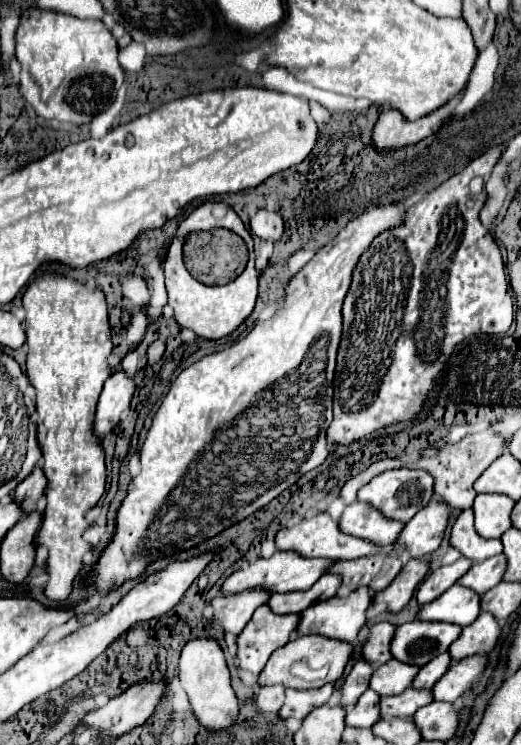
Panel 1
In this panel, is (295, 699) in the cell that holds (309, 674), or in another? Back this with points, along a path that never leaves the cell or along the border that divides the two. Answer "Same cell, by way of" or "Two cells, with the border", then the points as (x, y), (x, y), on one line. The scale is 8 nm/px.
Two cells, with the border (285, 688), (308, 690), (323, 687), (328, 683), (333, 683), (337, 685)

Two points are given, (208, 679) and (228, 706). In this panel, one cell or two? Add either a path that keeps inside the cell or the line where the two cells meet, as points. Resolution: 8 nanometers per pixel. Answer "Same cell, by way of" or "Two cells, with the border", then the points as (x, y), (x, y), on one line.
Same cell, by way of (217, 693)

